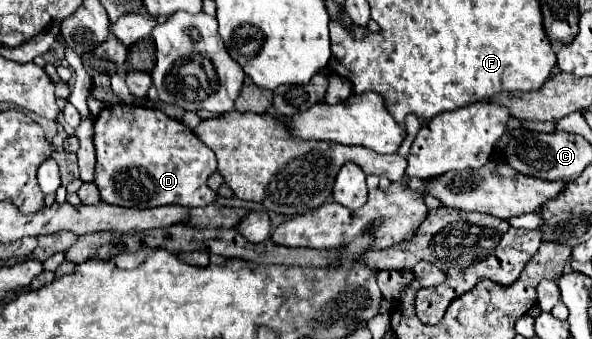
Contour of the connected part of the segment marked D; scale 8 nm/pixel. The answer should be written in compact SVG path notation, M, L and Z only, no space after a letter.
M116 104L106 106L94 126L96 172L94 182L106 204L130 208L156 206L208 206L216 192L208 186L208 176L216 172L216 154L198 140L182 122L168 118L162 110Z

